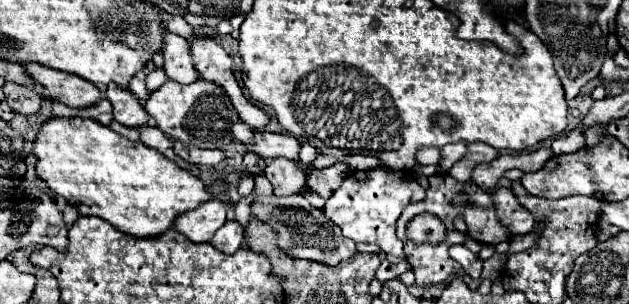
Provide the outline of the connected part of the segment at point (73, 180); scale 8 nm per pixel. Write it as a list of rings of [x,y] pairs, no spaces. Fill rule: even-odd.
[[[49,119],[37,131],[33,157],[39,179],[43,179],[67,203],[75,205],[79,215],[101,217],[115,229],[133,237],[159,237],[173,227],[181,213],[197,209],[197,205],[215,199],[199,177],[181,169],[175,161],[169,161],[159,151],[149,149],[139,141],[131,141],[93,119]]]

